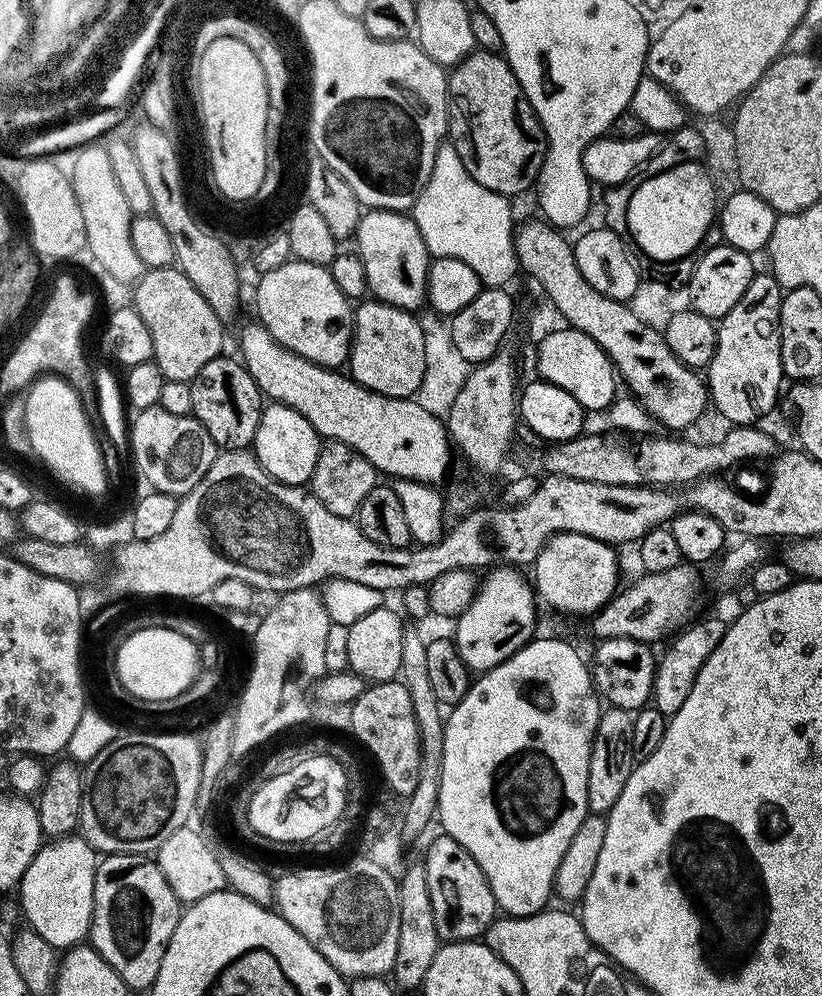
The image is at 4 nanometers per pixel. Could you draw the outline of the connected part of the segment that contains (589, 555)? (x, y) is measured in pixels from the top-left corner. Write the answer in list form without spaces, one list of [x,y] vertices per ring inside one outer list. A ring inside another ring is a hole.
[[[556,533],[544,543],[534,565],[534,591],[537,597],[552,607],[549,609],[560,614],[581,612],[585,618],[595,616],[600,609],[606,607],[622,584],[620,560],[616,552],[613,545],[604,544],[589,535]]]

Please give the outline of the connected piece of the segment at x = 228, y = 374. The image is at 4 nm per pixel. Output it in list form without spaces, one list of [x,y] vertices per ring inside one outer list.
[[[221,354],[206,362],[206,366],[198,370],[190,383],[194,390],[192,415],[198,422],[202,422],[202,426],[206,426],[206,434],[214,438],[217,449],[230,452],[247,449],[258,430],[262,397],[254,378],[250,378],[243,363],[236,358],[231,360],[228,354]]]

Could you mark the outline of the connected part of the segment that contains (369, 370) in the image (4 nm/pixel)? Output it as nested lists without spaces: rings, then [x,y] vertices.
[[[375,298],[357,303],[352,317],[352,352],[347,367],[352,379],[378,394],[399,400],[415,397],[426,371],[425,343],[419,319],[407,308]]]

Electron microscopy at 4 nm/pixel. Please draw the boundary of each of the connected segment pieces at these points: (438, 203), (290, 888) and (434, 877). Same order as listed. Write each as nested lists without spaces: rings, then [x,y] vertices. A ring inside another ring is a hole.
[[[450,142],[440,145],[434,158],[434,170],[410,209],[412,221],[418,226],[433,257],[458,258],[478,274],[481,285],[503,288],[518,276],[516,247],[512,241],[514,223],[509,197],[478,186],[462,166],[458,150]]]
[[[363,858],[363,860],[352,860],[349,864],[340,864],[337,868],[300,868],[297,872],[288,872],[284,877],[275,881],[275,907],[286,922],[290,922],[290,926],[294,926],[294,930],[298,930],[298,934],[302,934],[302,938],[306,938],[306,942],[310,942],[310,946],[314,946],[314,950],[318,950],[318,954],[322,954],[322,958],[326,958],[326,962],[330,962],[330,966],[334,966],[334,970],[338,970],[341,976],[345,978],[355,978],[357,976],[378,976],[387,977],[391,973],[394,966],[394,958],[398,954],[398,894],[400,893],[400,885],[397,877],[393,875],[387,868],[383,868],[378,862],[372,859]]]
[[[439,834],[422,857],[426,870],[426,886],[430,886],[430,906],[434,906],[434,926],[441,941],[474,940],[483,937],[497,919],[496,899],[486,882],[486,874],[474,858],[452,836]]]

